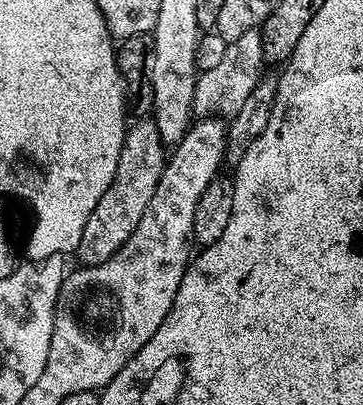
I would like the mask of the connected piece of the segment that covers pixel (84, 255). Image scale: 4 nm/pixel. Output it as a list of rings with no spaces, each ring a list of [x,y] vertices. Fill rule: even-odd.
[[[153,117],[139,118],[142,118],[139,122],[129,123],[124,144],[120,148],[120,162],[116,164],[116,176],[112,176],[112,180],[106,183],[104,196],[100,196],[96,208],[92,208],[92,216],[88,216],[88,224],[84,224],[84,236],[80,236],[76,251],[76,258],[79,258],[77,261],[83,266],[104,264],[126,243],[128,236],[136,232],[136,224],[140,224],[144,217],[144,208],[148,208],[148,200],[152,200],[156,184],[160,184],[168,150]]]

